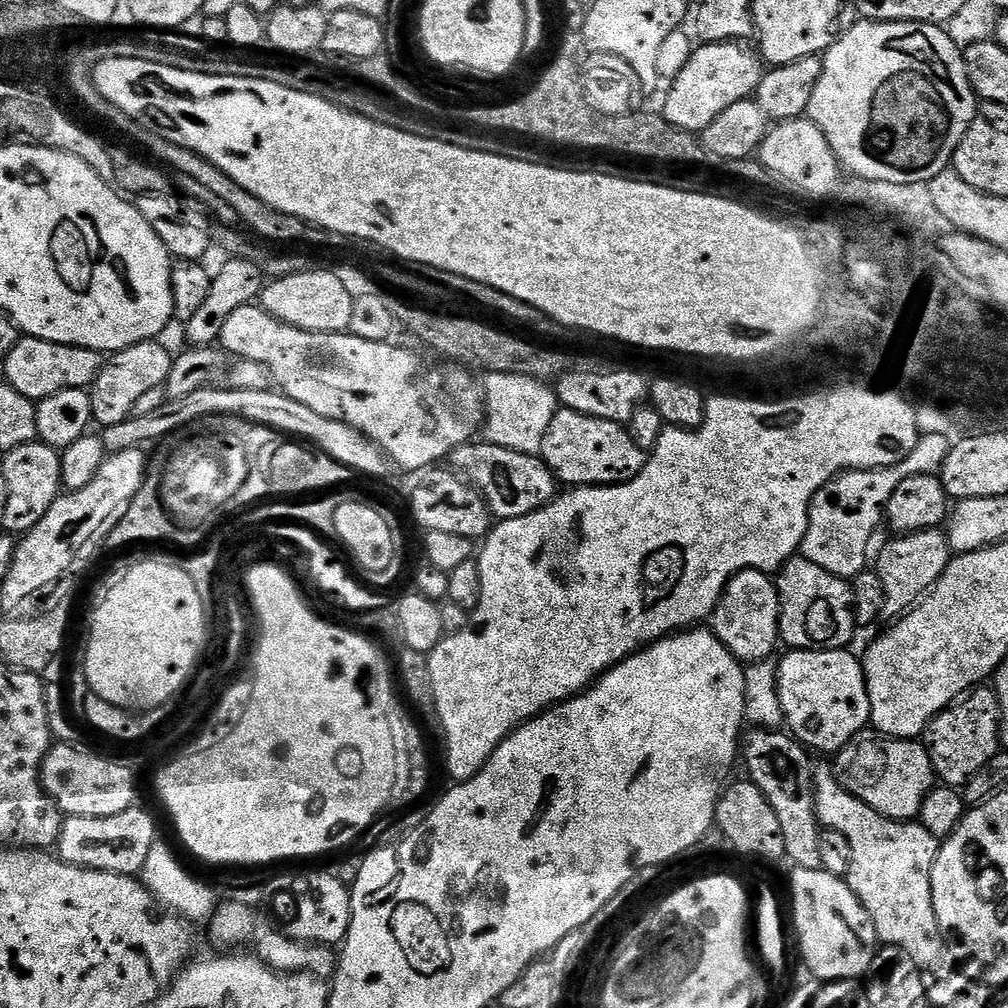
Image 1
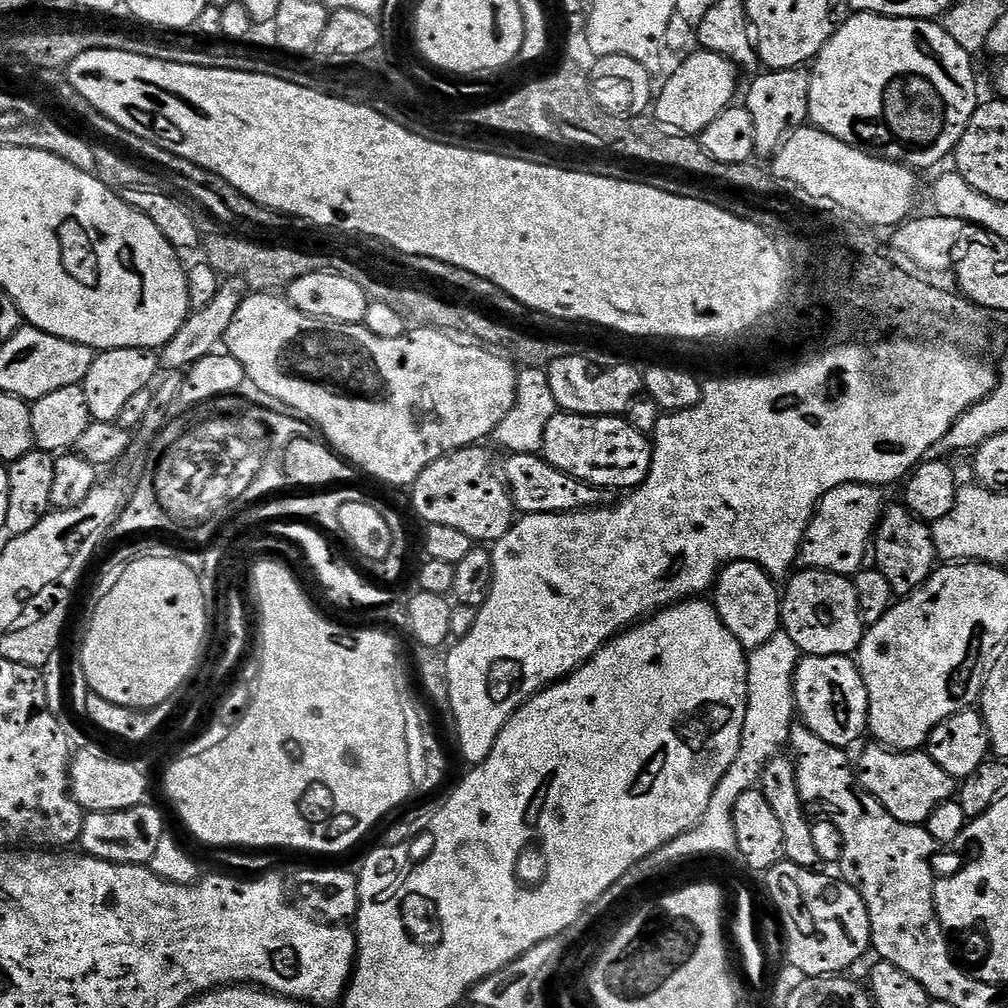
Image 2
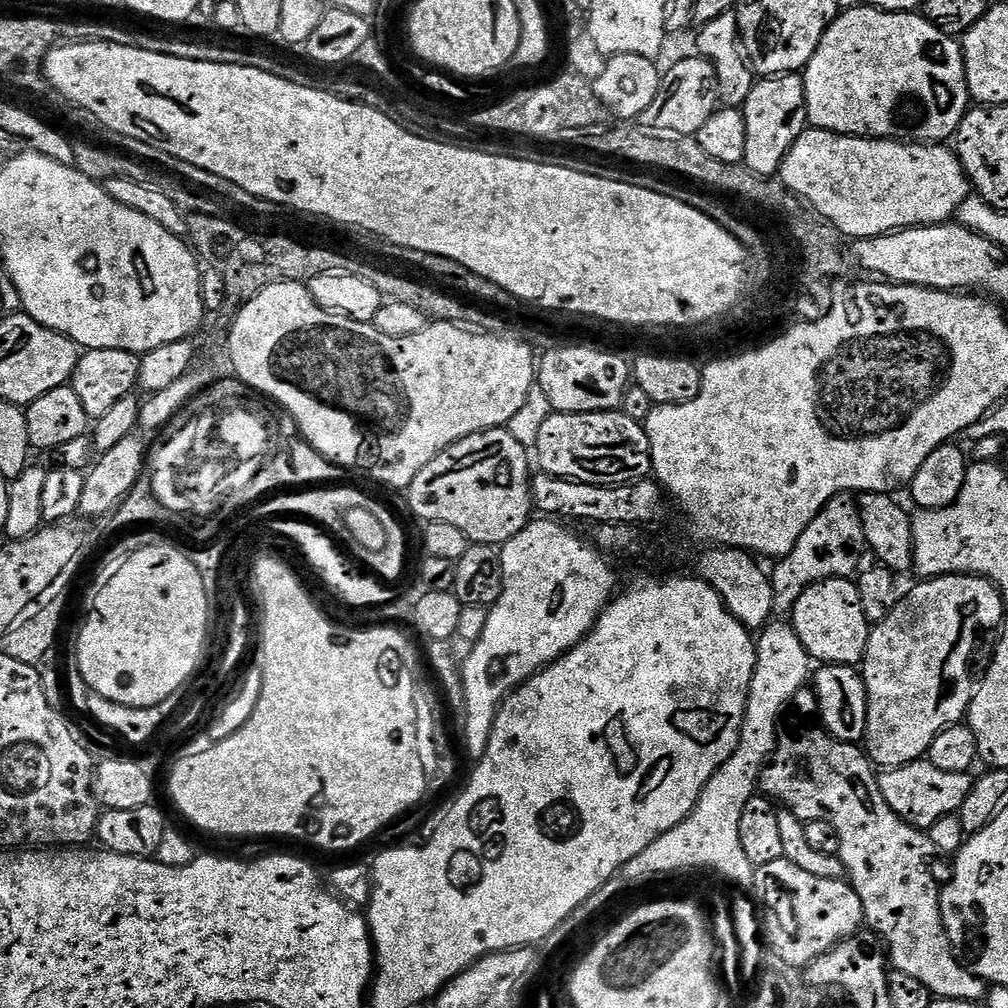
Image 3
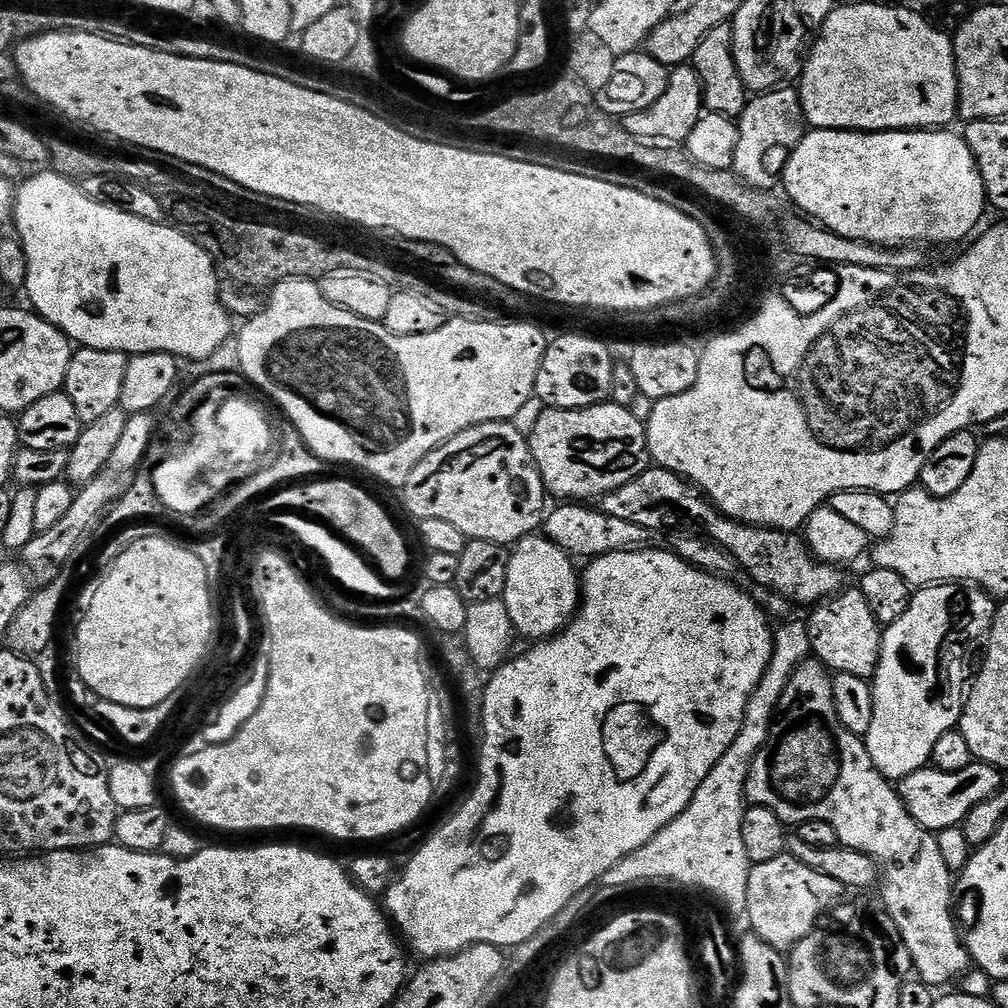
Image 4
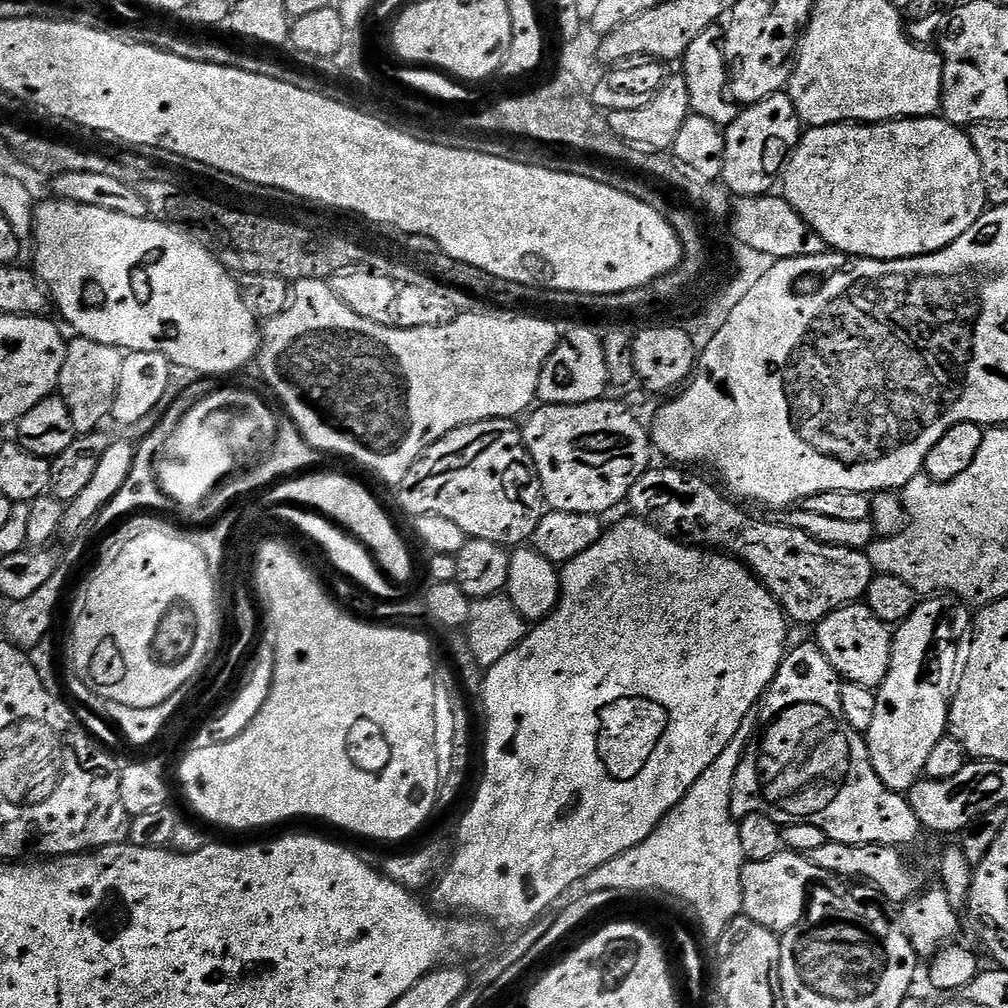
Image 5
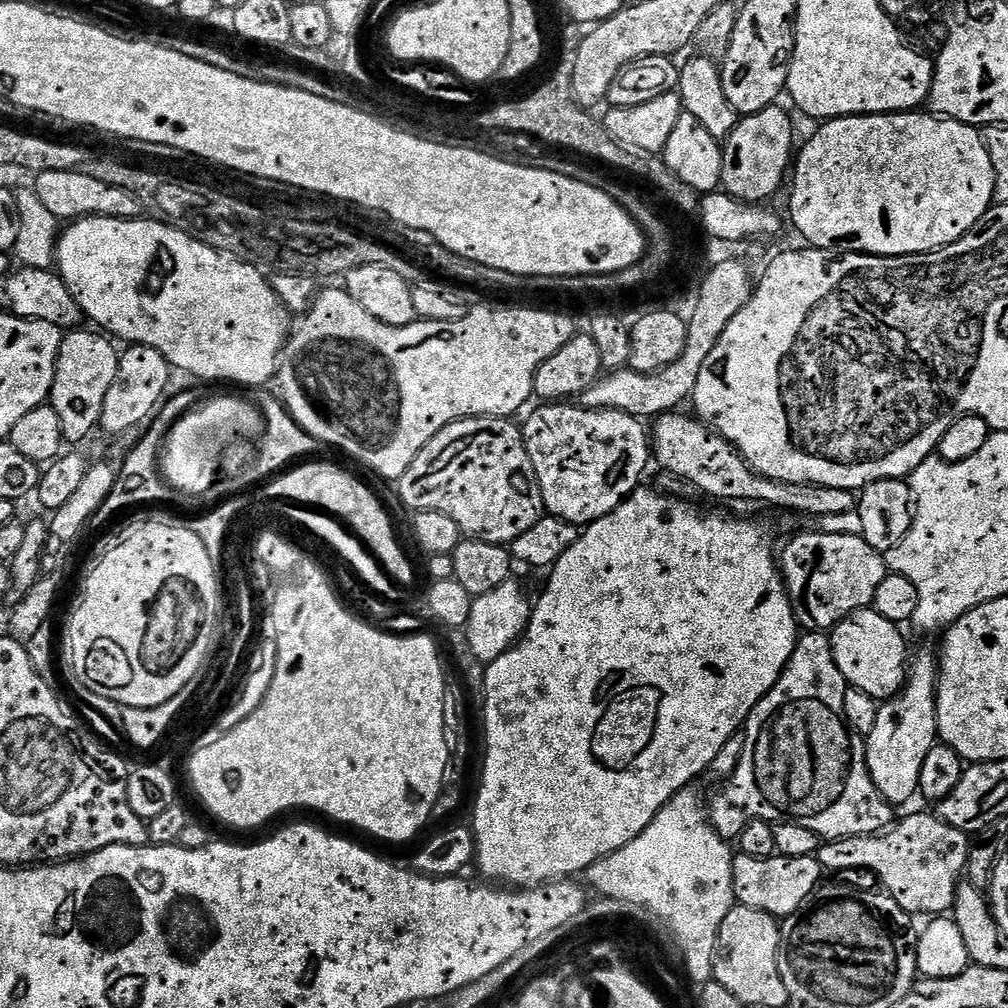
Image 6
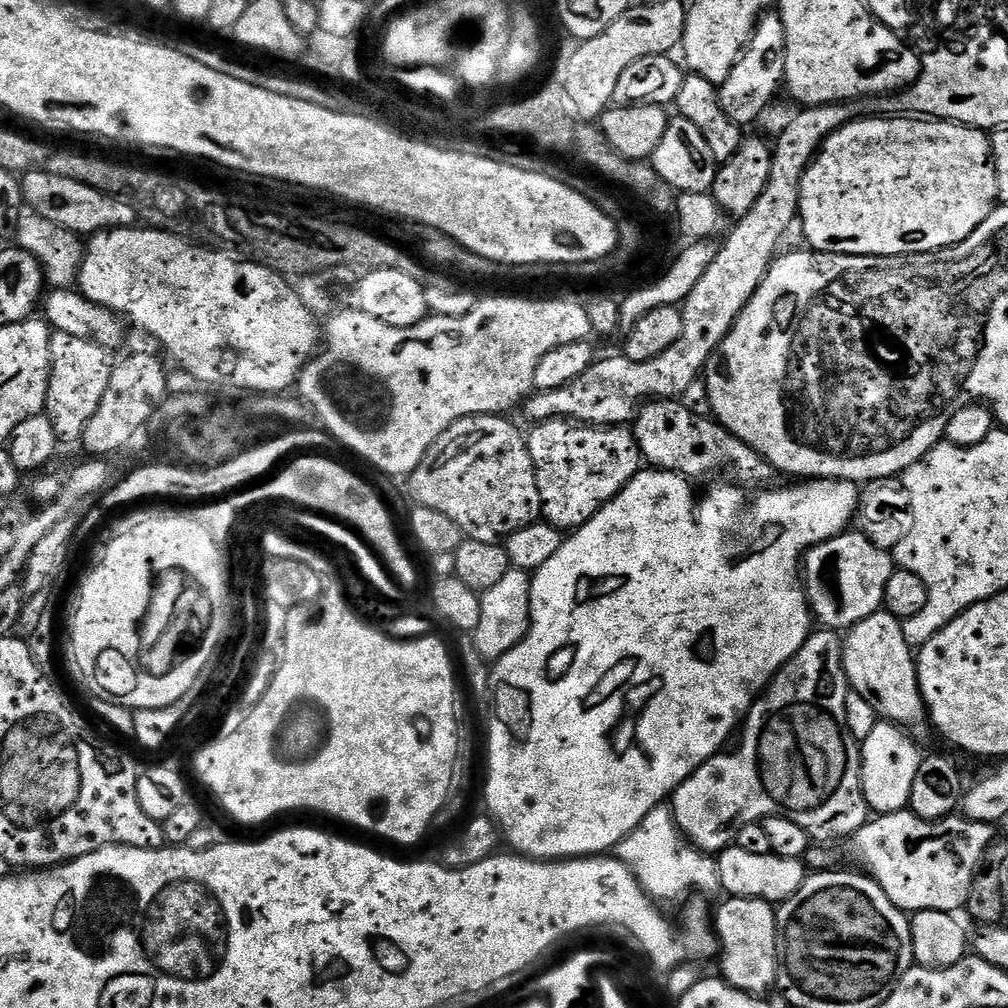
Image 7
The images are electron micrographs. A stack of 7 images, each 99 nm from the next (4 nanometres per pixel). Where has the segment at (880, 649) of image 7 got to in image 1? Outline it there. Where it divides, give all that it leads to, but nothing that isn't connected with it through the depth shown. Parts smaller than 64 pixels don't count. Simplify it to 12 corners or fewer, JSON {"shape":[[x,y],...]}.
{"shape":[[793,558],[775,577],[780,640],[844,650],[858,632],[847,579]]}

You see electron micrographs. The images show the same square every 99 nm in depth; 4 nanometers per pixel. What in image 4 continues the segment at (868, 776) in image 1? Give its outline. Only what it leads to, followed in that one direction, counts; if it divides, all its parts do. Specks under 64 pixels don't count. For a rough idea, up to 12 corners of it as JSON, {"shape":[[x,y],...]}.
{"shape":[[919,768],[899,781],[914,822],[935,834],[1002,787],[1001,769]]}

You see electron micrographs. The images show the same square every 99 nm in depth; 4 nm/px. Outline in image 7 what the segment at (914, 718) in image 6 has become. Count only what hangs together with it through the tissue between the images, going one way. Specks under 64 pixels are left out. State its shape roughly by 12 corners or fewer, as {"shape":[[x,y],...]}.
{"shape":[[897,724],[860,744],[873,813],[903,812],[922,751]]}

